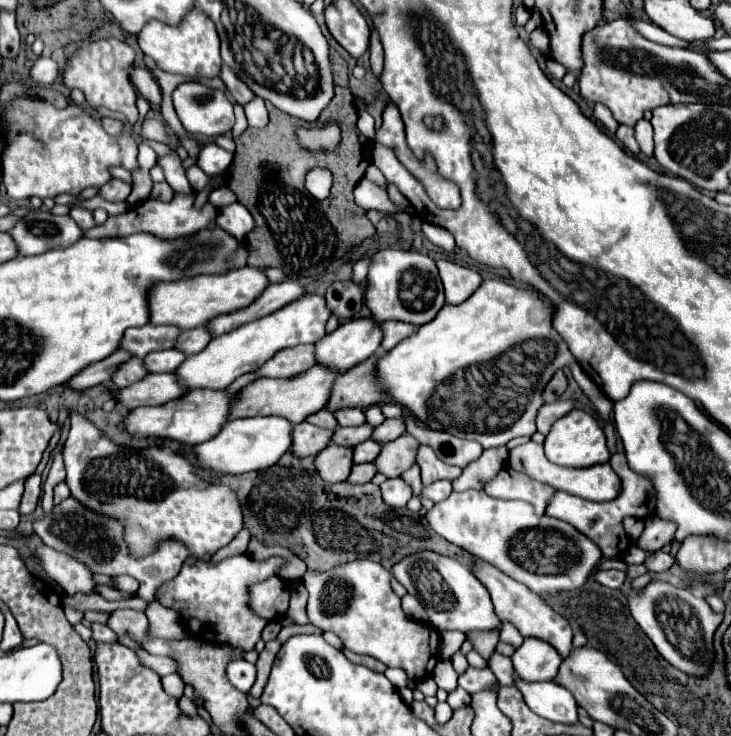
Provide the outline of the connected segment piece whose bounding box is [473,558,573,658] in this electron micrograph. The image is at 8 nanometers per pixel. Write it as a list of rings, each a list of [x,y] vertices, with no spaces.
[[[475,558],[477,568],[473,568],[473,574],[479,578],[479,582],[489,590],[491,594],[491,600],[493,600],[493,606],[495,606],[495,614],[501,618],[501,622],[511,622],[517,626],[517,630],[523,634],[523,636],[535,636],[535,638],[541,638],[541,640],[547,640],[549,644],[553,644],[557,648],[557,652],[567,658],[573,644],[571,644],[571,638],[573,638],[573,630],[569,628],[569,622],[553,612],[553,608],[549,608],[549,604],[537,596],[535,592],[531,592],[529,588],[525,588],[521,582],[505,576],[505,572],[501,572],[499,568],[495,566],[489,566],[485,564],[483,560]]]

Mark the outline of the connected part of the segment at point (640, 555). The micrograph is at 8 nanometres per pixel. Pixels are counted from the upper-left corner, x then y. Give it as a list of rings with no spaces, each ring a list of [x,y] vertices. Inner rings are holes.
[[[631,545],[628,549],[626,555],[624,556],[624,561],[629,564],[643,564],[647,558],[648,553],[641,548]]]

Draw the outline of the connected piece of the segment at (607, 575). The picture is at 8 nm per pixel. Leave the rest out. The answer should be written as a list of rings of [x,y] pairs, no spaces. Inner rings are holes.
[[[599,570],[593,576],[599,584],[603,584],[607,588],[621,588],[625,578],[627,578],[627,574],[621,572],[621,570]]]

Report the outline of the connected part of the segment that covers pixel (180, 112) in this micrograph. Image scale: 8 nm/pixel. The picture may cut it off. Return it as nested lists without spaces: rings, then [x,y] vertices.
[[[199,82],[179,84],[173,92],[177,116],[187,132],[217,138],[235,124],[233,106],[219,90],[211,90]]]

